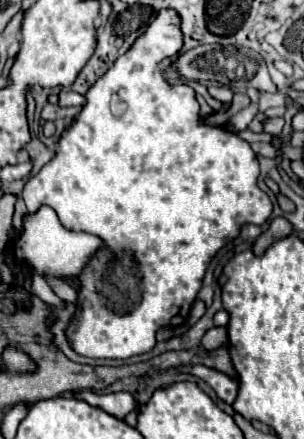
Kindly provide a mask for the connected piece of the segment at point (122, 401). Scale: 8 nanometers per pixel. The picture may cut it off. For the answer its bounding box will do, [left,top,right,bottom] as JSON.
[76,391,134,419]

